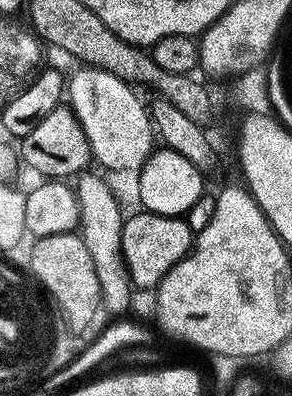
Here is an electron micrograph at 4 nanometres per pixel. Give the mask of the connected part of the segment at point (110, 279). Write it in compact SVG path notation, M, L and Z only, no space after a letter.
M94 171L81 172L76 182L74 190L80 205L80 236L91 254L100 279L103 308L114 315L122 315L129 309L134 294L128 268L124 264L124 255L121 253L121 233L124 231L126 217L122 215L111 187Z

